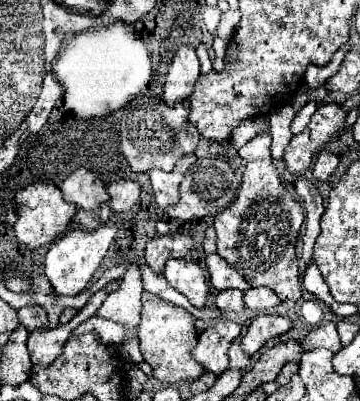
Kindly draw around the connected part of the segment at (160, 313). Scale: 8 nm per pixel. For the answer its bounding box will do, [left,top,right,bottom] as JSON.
[139,291,203,385]

